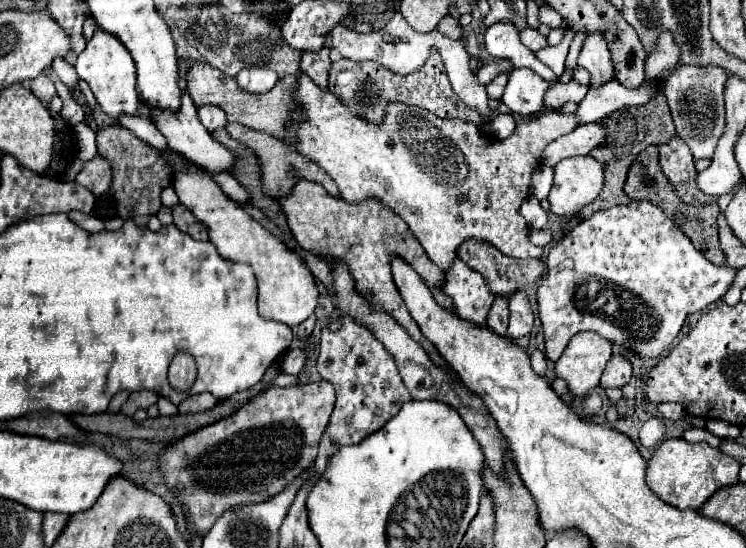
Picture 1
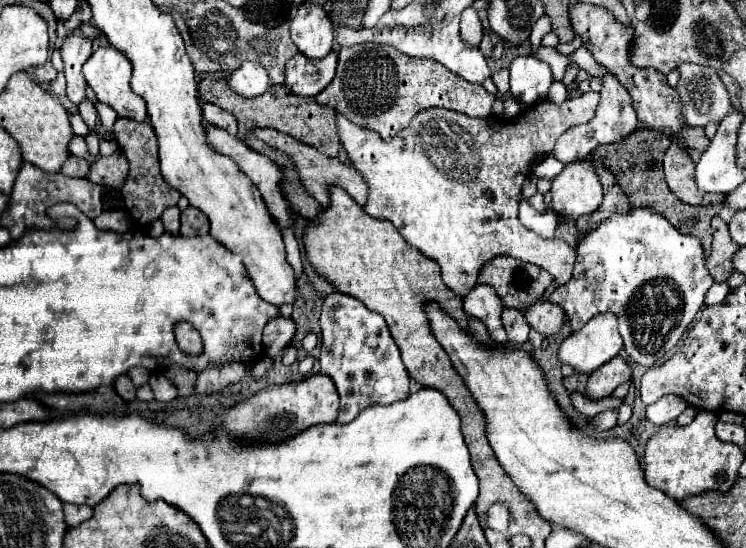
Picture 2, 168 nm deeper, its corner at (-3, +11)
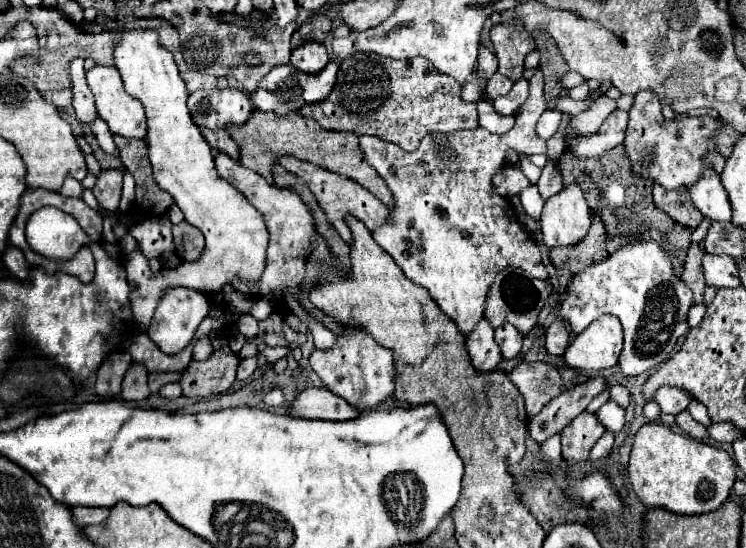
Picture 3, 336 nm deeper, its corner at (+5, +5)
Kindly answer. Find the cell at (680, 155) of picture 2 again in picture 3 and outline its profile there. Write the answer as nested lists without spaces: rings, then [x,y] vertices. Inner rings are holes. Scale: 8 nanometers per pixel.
[[[654,185],[654,205],[662,209],[670,219],[688,229],[696,229],[702,221],[702,213],[692,205],[688,189],[666,191],[660,185]]]

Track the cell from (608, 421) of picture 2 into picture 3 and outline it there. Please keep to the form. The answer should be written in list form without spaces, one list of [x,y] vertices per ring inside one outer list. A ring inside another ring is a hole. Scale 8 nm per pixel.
[[[584,411],[572,425],[562,431],[562,455],[568,461],[586,461],[594,443],[602,437],[606,427],[598,421],[596,415]]]

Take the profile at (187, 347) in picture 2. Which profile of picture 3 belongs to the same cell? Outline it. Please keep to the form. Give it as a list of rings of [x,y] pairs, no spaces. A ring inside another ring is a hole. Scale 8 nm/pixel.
[[[170,287],[168,291],[164,291],[164,299],[160,299],[156,313],[152,317],[150,329],[148,329],[148,337],[158,345],[158,349],[166,355],[176,355],[182,349],[186,349],[190,345],[190,341],[196,335],[196,327],[208,317],[208,297],[200,291],[194,289],[186,289],[186,287]]]

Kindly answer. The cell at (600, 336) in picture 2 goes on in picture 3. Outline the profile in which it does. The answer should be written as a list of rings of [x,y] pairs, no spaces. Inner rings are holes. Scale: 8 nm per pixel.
[[[602,315],[574,337],[564,353],[568,367],[578,371],[610,369],[622,351],[622,325],[614,315]]]

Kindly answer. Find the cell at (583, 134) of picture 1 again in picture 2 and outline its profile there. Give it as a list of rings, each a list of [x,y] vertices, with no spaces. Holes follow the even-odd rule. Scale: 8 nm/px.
[[[612,73],[602,75],[600,81],[602,81],[600,105],[598,105],[596,115],[592,117],[592,121],[568,129],[566,133],[562,133],[562,135],[558,137],[558,141],[556,141],[556,145],[554,145],[552,155],[554,155],[558,161],[562,161],[562,163],[572,163],[572,161],[586,159],[596,147],[606,145],[606,143],[616,143],[616,141],[624,139],[624,137],[630,135],[630,133],[636,129],[636,125],[638,125],[636,113],[634,113],[634,109],[632,109],[630,93],[624,89],[624,85],[620,85],[620,81],[618,81]]]

